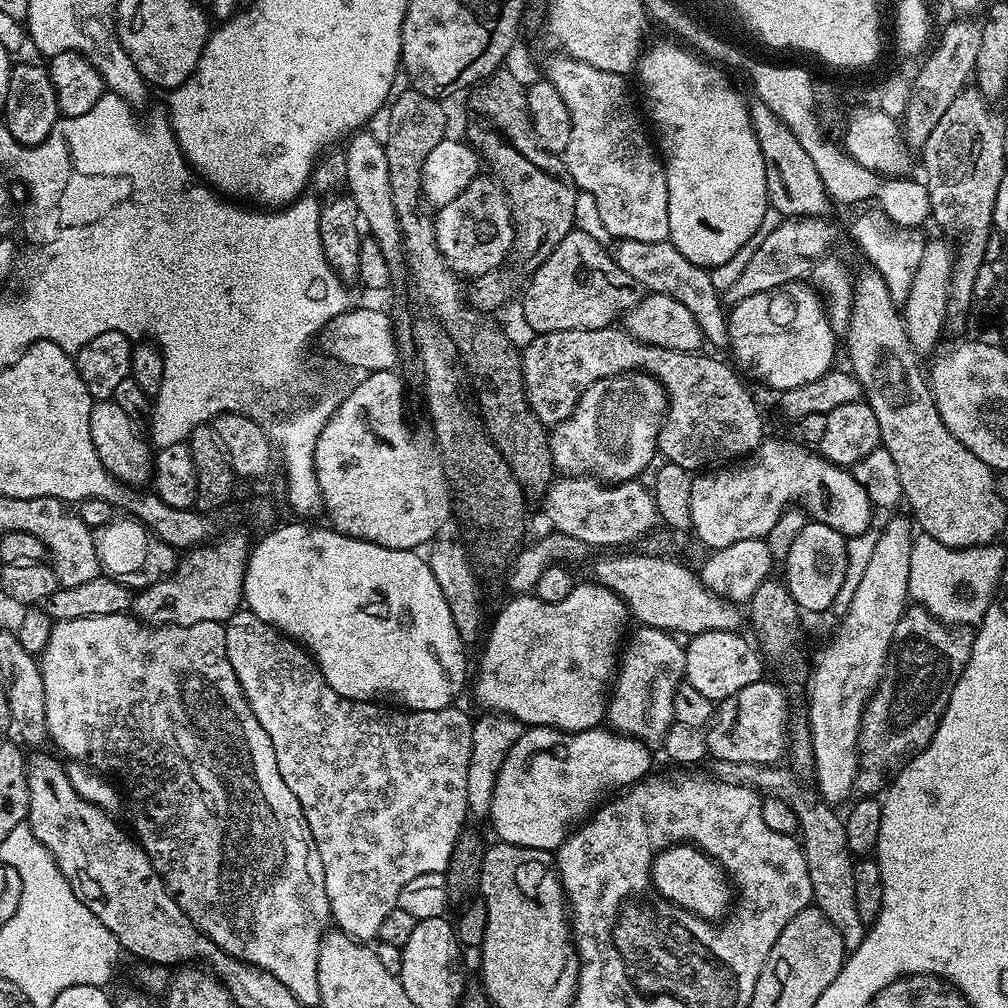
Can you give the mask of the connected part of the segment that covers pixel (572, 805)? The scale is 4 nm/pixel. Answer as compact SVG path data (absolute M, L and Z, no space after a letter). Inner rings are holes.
M608 726L581 732L563 732L560 728L525 727L522 738L518 738L518 742L510 746L500 773L496 776L492 805L488 811L492 828L496 831L495 839L523 848L537 848L543 852L559 848L591 817L594 809L605 797L617 790L639 784L653 771L652 752L648 748L651 747L645 741L636 740L633 736L621 736Z

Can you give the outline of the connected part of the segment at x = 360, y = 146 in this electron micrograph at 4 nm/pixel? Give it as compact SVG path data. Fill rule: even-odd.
M368 131L353 132L347 137L348 148L343 149L346 158L346 192L352 197L367 235L376 240L378 246L382 246L386 266L390 266L394 274L400 274L406 268L406 253L398 226L398 214L394 210L394 194L390 194L390 162L386 162L385 141Z

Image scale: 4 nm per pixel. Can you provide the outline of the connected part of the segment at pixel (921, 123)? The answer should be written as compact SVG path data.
M952 18L944 28L944 33L940 36L940 41L923 57L924 65L920 68L920 73L910 80L912 93L908 99L908 105L902 117L902 135L904 143L909 149L923 149L926 138L930 138L930 130L938 126L938 121L942 119L942 114L958 98L958 94L969 87L973 79L976 63L978 62L978 50L982 43L982 26L980 20L976 18Z

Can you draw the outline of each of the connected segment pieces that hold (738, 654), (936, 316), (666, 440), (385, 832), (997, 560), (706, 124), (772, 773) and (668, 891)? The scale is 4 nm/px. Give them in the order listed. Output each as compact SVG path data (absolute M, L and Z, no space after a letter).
M706 630L691 637L684 649L686 666L684 680L694 686L694 690L706 694L713 702L719 702L738 694L742 686L750 686L765 675L765 661L751 639L740 636L739 631Z
M942 238L925 241L922 258L914 281L911 282L910 294L902 302L901 315L904 317L906 334L912 343L912 350L917 354L931 353L937 347L940 336L945 335L944 322L946 305L949 301L950 274L953 272L953 245Z
M613 326L611 328L599 328L598 330L558 330L557 332L542 332L531 337L533 340L528 345L523 345L520 361L522 362L522 382L526 390L526 398L530 402L530 406L534 410L534 414L546 426L555 426L566 419L574 410L574 406L579 402L580 395L590 386L594 386L594 382L598 382L602 378L610 378L614 374L622 374L623 372L649 372L651 376L656 377L664 386L665 392L668 394L668 415L664 421L664 425L660 427L660 439L658 441L658 452L662 457L666 456L667 463L677 464L689 470L708 470L713 466L723 465L725 462L736 462L741 458L747 457L755 452L759 444L764 443L766 433L764 433L764 420L760 417L760 408L756 405L756 400L752 397L752 392L743 384L741 373L737 371L731 363L723 364L720 360L715 360L712 356L704 356L700 352L679 352L678 350L666 350L662 346L650 346L649 344L640 344L629 332L624 331L623 327Z
M239 610L224 624L226 630L226 654L230 658L230 666L234 666L234 674L238 678L238 682L242 686L244 696L250 702L250 710L254 710L254 718L258 718L258 722L262 722L262 730L266 730L266 734L270 734L270 746L274 746L274 758L278 758L278 774L282 774L282 782L286 782L286 786L298 798L298 806L302 806L302 814L306 818L306 822L310 826L310 834L314 838L314 842L318 846L318 854L322 857L322 870L326 878L326 894L330 902L330 910L332 911L331 919L334 921L335 927L341 932L345 932L354 940L361 942L372 942L379 937L380 927L386 919L386 914L390 914L398 906L398 894L402 894L402 886L406 886L406 882L418 878L418 874L434 874L435 872L447 873L448 863L450 862L450 854L454 854L454 846L458 842L461 832L465 831L466 824L464 819L469 819L468 799L466 798L466 786L468 785L468 767L470 766L470 750L472 749L472 726L474 723L473 717L468 717L466 713L460 709L460 706L443 708L442 710L422 710L414 712L411 710L396 710L400 712L391 712L391 707L381 706L379 703L370 700L351 700L350 698L342 698L342 694L338 694L326 682L326 678L320 673L316 667L316 661L296 643L295 640L288 639L284 633L278 629L272 628L266 622L262 622L262 618L258 618L258 614L247 610Z
M921 533L913 539L910 554L909 597L927 609L936 619L949 626L976 626L985 616L1001 585L1001 574L1006 570L1006 552L1001 543L980 544L978 547L950 548L936 538Z
M666 39L668 40L658 41L653 48L652 45L645 47L638 61L638 73L640 72L640 84L644 87L644 96L648 99L649 117L647 116L647 119L650 121L650 124L650 119L652 119L652 124L656 127L656 132L654 131L655 143L658 145L661 153L668 152L664 165L666 186L670 194L670 230L668 231L668 239L672 241L672 245L679 252L686 254L686 258L690 258L690 262L711 270L729 262L730 258L733 258L734 254L746 242L749 242L751 236L761 226L762 216L770 206L768 203L768 191L766 190L766 162L762 162L762 150L758 146L758 138L752 129L752 114L749 101L744 101L743 94L732 85L731 78L727 76L729 73L723 67L712 63L711 60L704 59L703 56L693 51L692 48L681 46L675 39Z
M715 761L715 779L728 784L746 784L763 793L764 796L782 798L794 810L800 823L799 835L806 858L806 870L810 870L810 886L815 907L830 918L834 930L841 935L845 949L857 948L864 940L866 925L858 918L858 905L854 899L854 857L848 849L846 830L841 813L833 805L821 800L820 793L808 788L803 779L788 766L769 766L767 764L743 764L742 762Z
M687 842L663 848L652 861L652 884L665 900L704 920L720 922L734 904L734 889L719 862Z

